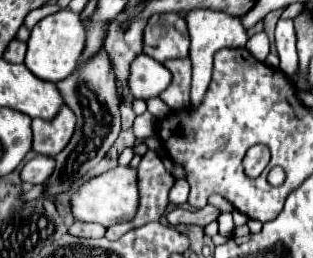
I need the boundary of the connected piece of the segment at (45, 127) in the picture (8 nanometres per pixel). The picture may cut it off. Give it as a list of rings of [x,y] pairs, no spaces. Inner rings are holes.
[[[63,106],[53,120],[33,120],[33,152],[57,156],[69,142],[75,128],[75,114]]]

